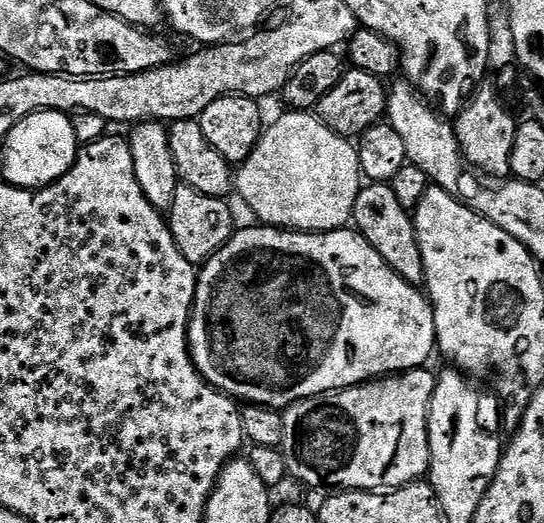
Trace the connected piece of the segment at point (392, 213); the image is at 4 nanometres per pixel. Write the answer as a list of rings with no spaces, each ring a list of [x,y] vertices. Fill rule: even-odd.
[[[370,182],[362,187],[360,194],[356,198],[356,206],[352,217],[352,224],[356,231],[361,234],[366,241],[404,278],[409,284],[418,286],[424,280],[424,264],[418,246],[418,235],[414,229],[414,221],[411,213],[396,202],[396,194],[392,194],[389,183]]]

